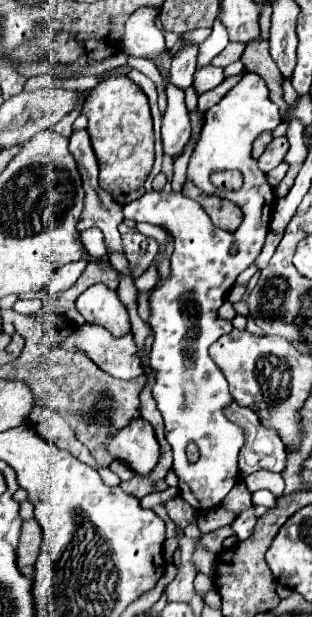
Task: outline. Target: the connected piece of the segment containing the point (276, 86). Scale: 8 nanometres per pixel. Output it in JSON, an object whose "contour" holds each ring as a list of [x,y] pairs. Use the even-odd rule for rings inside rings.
{"contour":[[[252,40],[246,44],[246,50],[242,54],[242,64],[246,66],[246,70],[250,72],[256,72],[260,74],[262,78],[266,78],[266,84],[270,86],[270,96],[272,100],[276,102],[276,106],[280,106],[280,112],[282,112],[282,120],[288,120],[286,116],[286,102],[282,98],[282,78],[280,78],[280,70],[278,66],[274,64],[270,52],[268,52],[268,42],[264,40]]]}

